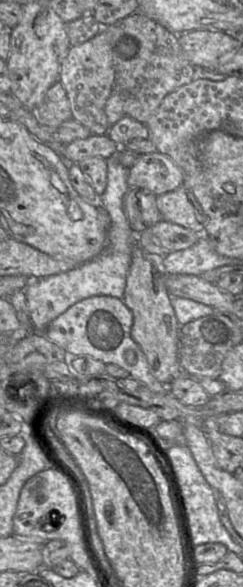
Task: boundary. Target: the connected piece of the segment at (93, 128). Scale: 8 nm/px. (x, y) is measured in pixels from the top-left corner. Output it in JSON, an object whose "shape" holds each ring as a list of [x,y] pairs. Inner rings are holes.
{"shape":[[[104,28],[92,39],[70,47],[60,67],[59,81],[67,93],[72,119],[89,129],[92,135],[108,134],[111,126],[105,114],[105,104],[115,87],[115,68]]]}

